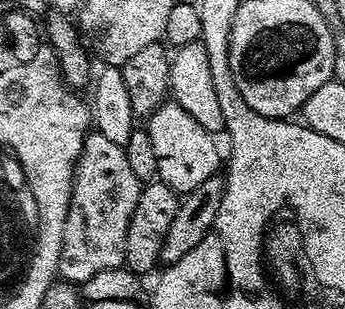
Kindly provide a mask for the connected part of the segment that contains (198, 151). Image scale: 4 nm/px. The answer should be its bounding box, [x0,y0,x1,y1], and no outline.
[144,101,224,196]

